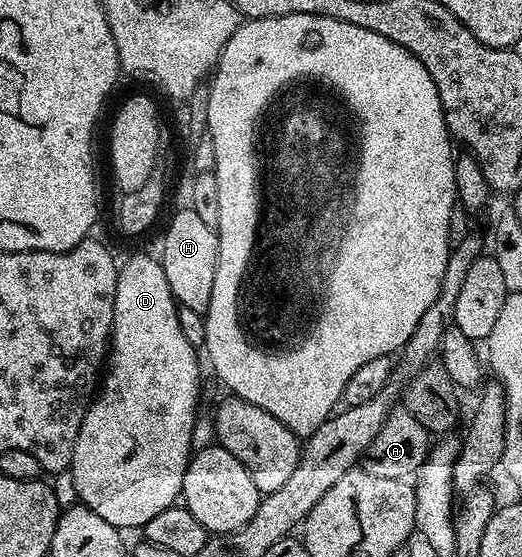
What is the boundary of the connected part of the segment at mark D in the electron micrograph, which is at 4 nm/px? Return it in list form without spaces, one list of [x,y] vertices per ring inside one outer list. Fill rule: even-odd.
[[[145,254],[131,257],[119,269],[117,292],[114,293],[114,316],[109,339],[109,357],[105,362],[105,373],[102,375],[97,393],[92,397],[91,405],[88,406],[81,420],[81,432],[77,432],[77,444],[73,444],[73,460],[69,467],[78,501],[93,512],[97,512],[101,520],[109,520],[109,524],[120,528],[126,528],[126,526],[142,528],[145,524],[149,524],[149,520],[153,520],[153,516],[165,512],[165,508],[174,506],[180,501],[185,472],[193,453],[191,437],[195,434],[195,409],[199,406],[199,358],[195,354],[198,354],[196,347],[191,346],[189,340],[185,340],[185,332],[181,332],[179,306],[172,296],[162,263],[156,257],[153,259]]]

